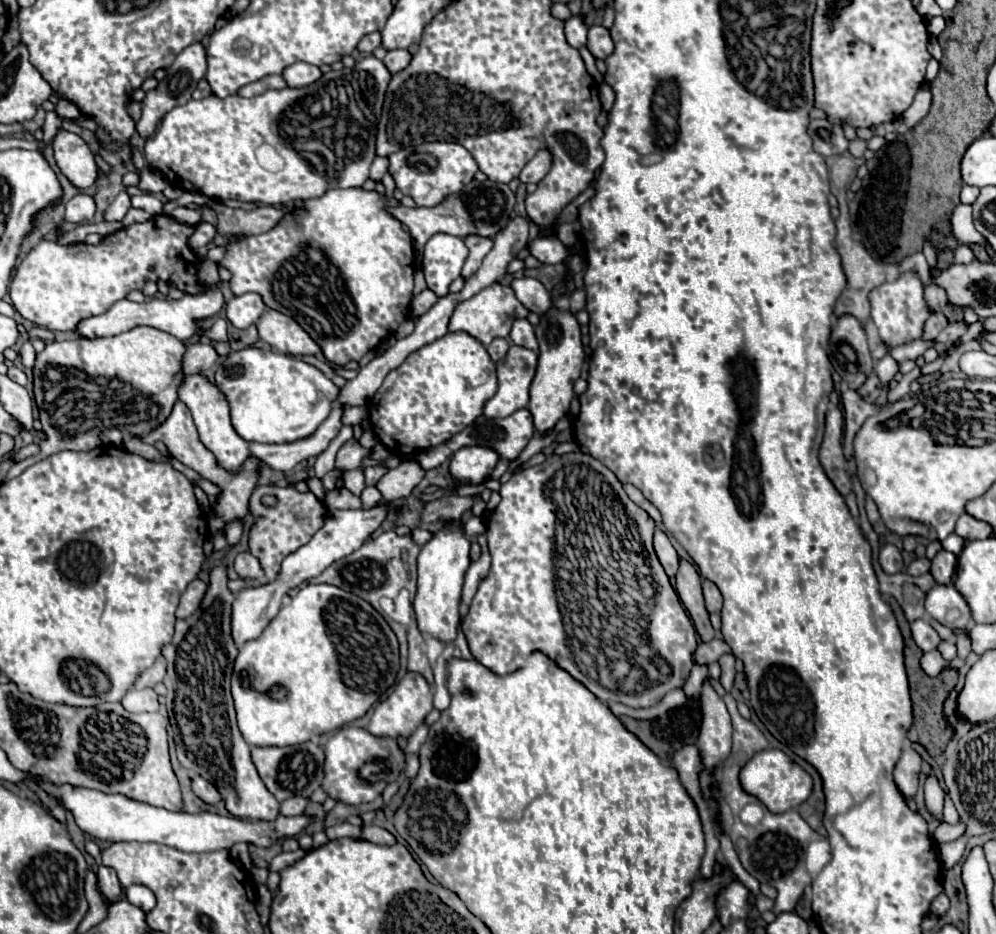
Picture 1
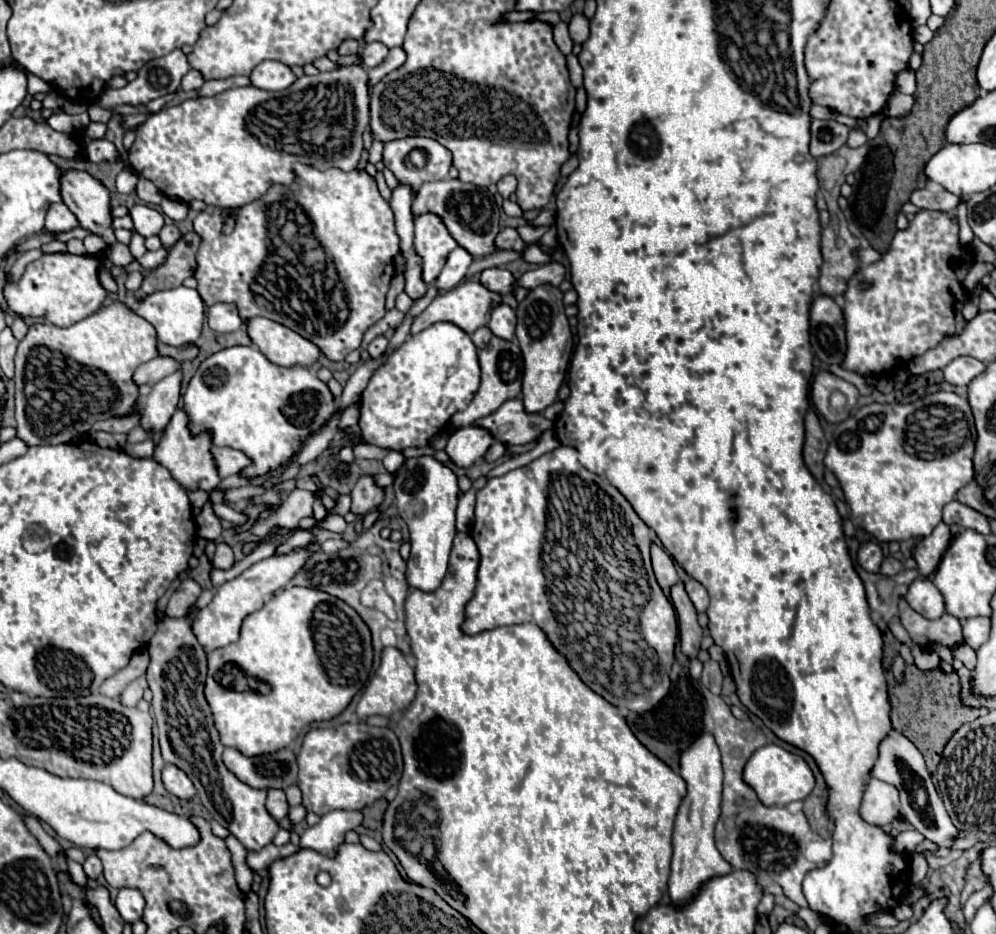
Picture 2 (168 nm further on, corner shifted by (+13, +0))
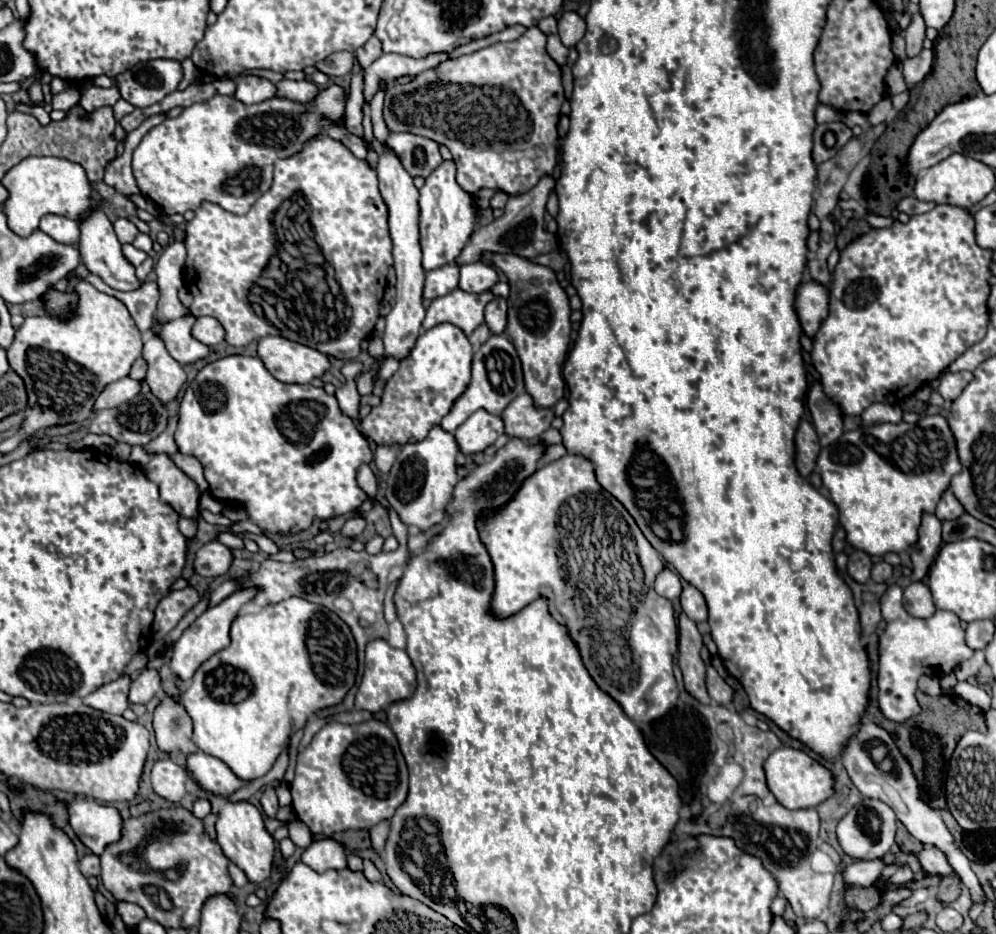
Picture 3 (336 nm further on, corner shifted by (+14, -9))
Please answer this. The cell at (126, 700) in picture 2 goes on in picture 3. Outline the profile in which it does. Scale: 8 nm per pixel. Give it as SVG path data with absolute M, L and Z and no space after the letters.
M142 669L130 685L130 703L148 703L160 691L160 675L156 669Z

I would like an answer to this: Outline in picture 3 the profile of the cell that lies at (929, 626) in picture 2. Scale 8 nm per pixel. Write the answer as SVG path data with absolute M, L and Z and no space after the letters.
M888 585L884 595L880 597L880 611L886 621L886 627L884 627L884 633L880 635L880 643L878 643L878 661L880 661L878 663L878 709L890 721L906 721L920 713L920 705L914 695L916 687L918 687L918 677L920 675L930 675L930 677L948 675L962 661L970 659L974 655L974 651L964 641L964 629L960 627L960 619L956 615L952 615L950 611L938 609L928 619L918 619L918 617L908 615L908 611L902 605L902 589L898 585Z

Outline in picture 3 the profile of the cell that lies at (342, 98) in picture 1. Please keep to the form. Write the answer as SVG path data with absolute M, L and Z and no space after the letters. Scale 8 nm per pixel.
M338 85L320 91L316 101L308 105L282 97L244 105L234 97L216 95L152 127L134 151L132 171L142 195L154 201L166 215L182 215L188 209L196 211L202 201L244 215L270 189L272 163L278 157L300 151L306 139L322 133L322 117L338 123L344 111L346 95Z

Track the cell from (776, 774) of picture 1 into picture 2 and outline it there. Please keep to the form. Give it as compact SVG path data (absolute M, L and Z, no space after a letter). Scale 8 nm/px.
M767 744L753 752L749 762L745 764L743 780L747 786L751 786L755 790L757 798L761 802L765 802L765 806L783 806L783 804L795 802L795 800L803 800L815 786L815 778L809 770L807 762L801 756L791 754L775 744Z

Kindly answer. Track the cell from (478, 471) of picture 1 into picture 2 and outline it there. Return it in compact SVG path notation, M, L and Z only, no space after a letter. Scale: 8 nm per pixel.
M463 426L449 436L445 452L453 464L457 464L459 468L469 468L485 456L485 452L493 442L495 440L487 430Z

